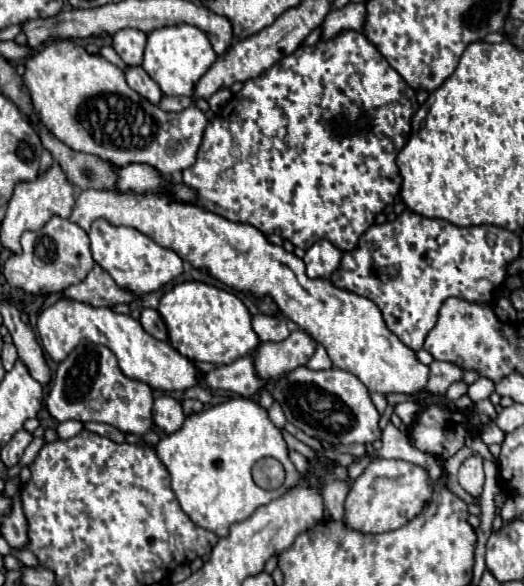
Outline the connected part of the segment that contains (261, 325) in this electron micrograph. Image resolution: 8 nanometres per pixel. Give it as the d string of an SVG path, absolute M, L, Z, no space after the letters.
M255 315L253 317L253 331L259 335L261 341L283 341L289 337L287 319L277 315Z

